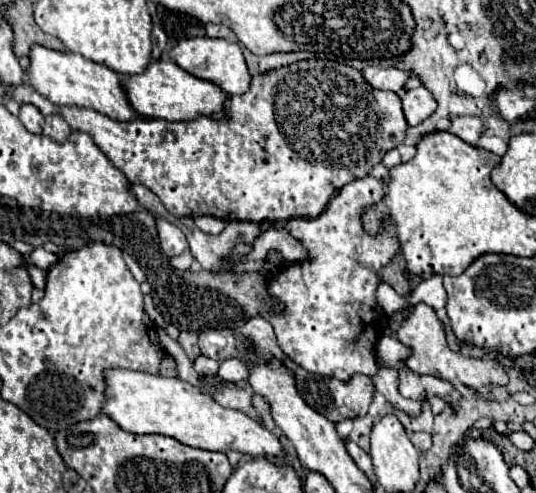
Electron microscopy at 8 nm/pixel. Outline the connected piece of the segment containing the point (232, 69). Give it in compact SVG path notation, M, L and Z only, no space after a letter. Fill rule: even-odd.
M195 37L195 39L185 39L181 43L177 43L171 51L169 57L183 67L187 73L213 81L217 83L223 91L227 91L229 95L241 95L249 91L251 85L251 75L247 71L245 65L245 57L241 51L241 45L229 39L209 39L209 37Z

